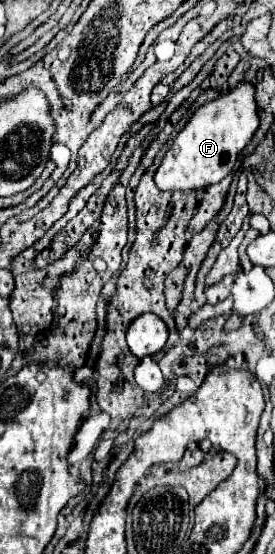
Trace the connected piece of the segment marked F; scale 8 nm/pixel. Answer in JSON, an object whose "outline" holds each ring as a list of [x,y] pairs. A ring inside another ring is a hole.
{"outline":[[[249,82],[239,84],[235,90],[205,102],[185,124],[185,128],[173,140],[161,166],[155,172],[155,184],[159,190],[203,190],[221,182],[235,166],[241,150],[251,142],[259,128],[255,88]]]}

